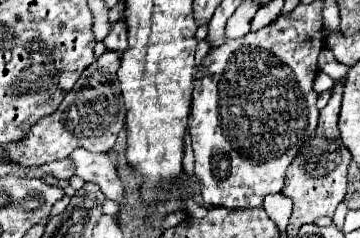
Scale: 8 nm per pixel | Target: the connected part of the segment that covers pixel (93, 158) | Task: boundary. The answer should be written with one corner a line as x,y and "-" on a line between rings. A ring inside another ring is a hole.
76,149
68,157
74,163
74,175
84,181
94,181
100,185
108,199
122,201
122,183
116,175
116,167
108,153
90,153
86,149

